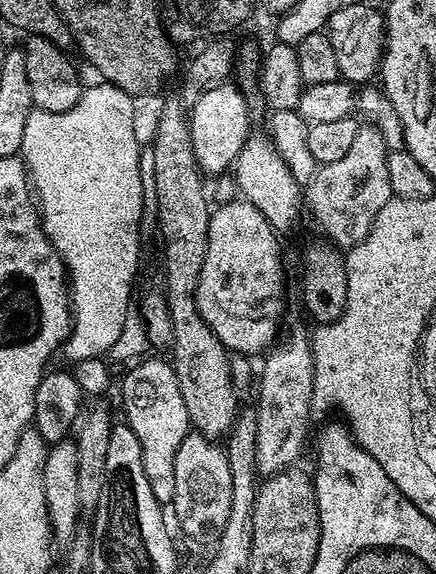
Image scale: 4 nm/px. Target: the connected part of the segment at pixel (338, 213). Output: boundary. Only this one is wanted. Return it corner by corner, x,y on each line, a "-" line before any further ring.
376,126
358,127
355,134
355,142
347,150
347,155
337,159
330,164
322,164
317,173
309,181
303,192
303,200
307,205
307,212
313,215
315,223
321,227
321,232
326,241
332,242
338,249
348,250
359,243
371,230
379,210
387,201
394,199
391,190
391,182
387,178
387,158
391,149
385,144
384,135
381,129

